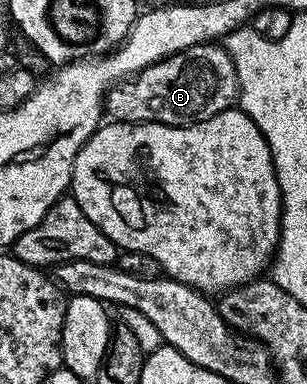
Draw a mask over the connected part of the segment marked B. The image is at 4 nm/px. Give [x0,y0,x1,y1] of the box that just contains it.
[105,43,238,125]

